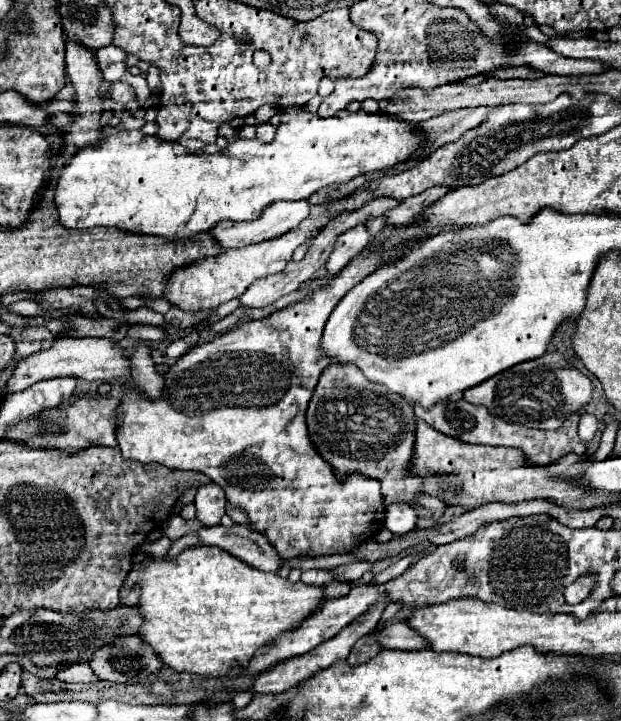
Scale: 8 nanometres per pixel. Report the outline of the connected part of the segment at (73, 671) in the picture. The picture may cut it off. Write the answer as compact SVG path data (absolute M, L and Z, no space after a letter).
M75 664L75 666L71 666L71 668L67 668L67 670L61 670L61 672L57 672L57 680L61 680L61 682L99 682L99 678L95 676L95 672L91 670L91 666L87 664Z

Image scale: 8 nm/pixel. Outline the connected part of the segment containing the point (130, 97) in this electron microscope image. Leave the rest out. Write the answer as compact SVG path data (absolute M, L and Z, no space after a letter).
M123 82L113 84L111 90L109 90L109 96L111 96L115 102L119 102L119 104L127 104L127 102L133 102L133 100L135 100L133 88L131 88L129 84L123 84Z

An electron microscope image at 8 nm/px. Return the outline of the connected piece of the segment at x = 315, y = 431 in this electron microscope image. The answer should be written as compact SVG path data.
M329 364L307 408L307 428L311 442L319 454L333 466L339 478L351 472L379 478L385 504L407 502L421 492L421 482L413 474L405 474L411 460L411 446L415 436L415 414L409 402L403 402L397 394L387 394L383 386L371 386L355 366Z

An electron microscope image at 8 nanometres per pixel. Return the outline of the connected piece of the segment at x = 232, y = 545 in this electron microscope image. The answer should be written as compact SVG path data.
M233 524L231 528L225 526L211 526L199 530L199 544L201 546L217 546L235 558L247 562L253 568L277 572L281 568L281 558L275 558L275 550L267 546L267 538L259 538L259 534L251 534L247 526Z

